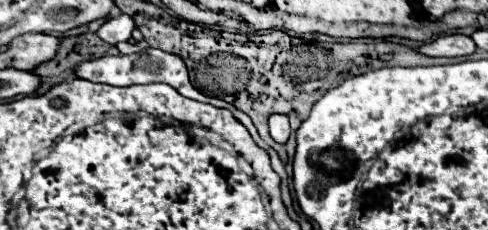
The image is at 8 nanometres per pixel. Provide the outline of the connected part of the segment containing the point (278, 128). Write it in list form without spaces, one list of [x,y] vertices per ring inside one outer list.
[[[280,113],[270,115],[270,135],[278,143],[286,143],[288,141],[290,125],[288,125],[288,117],[286,115],[280,115]]]

